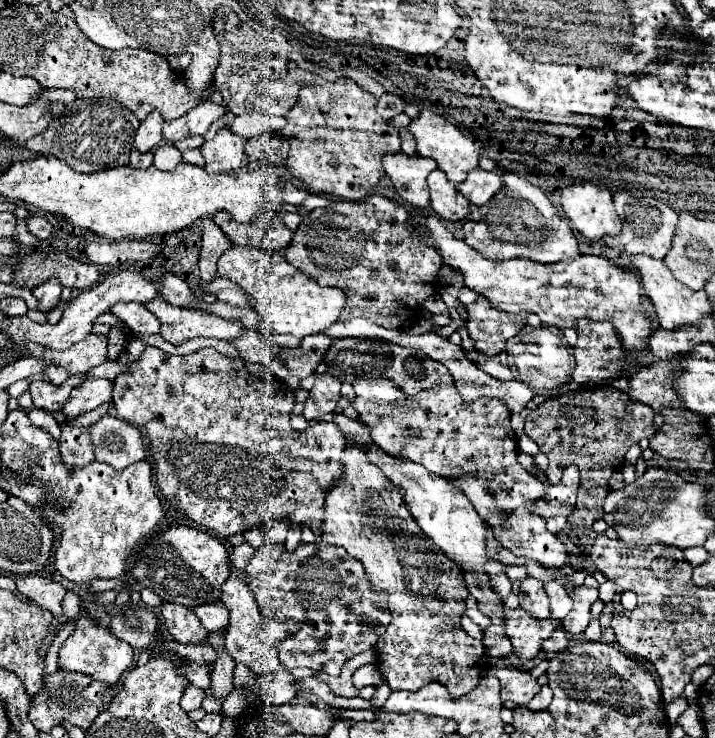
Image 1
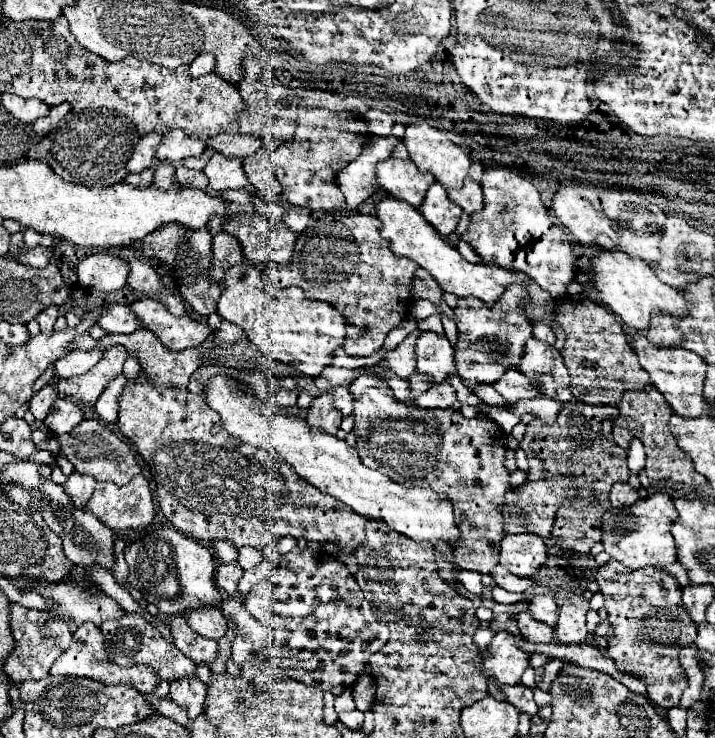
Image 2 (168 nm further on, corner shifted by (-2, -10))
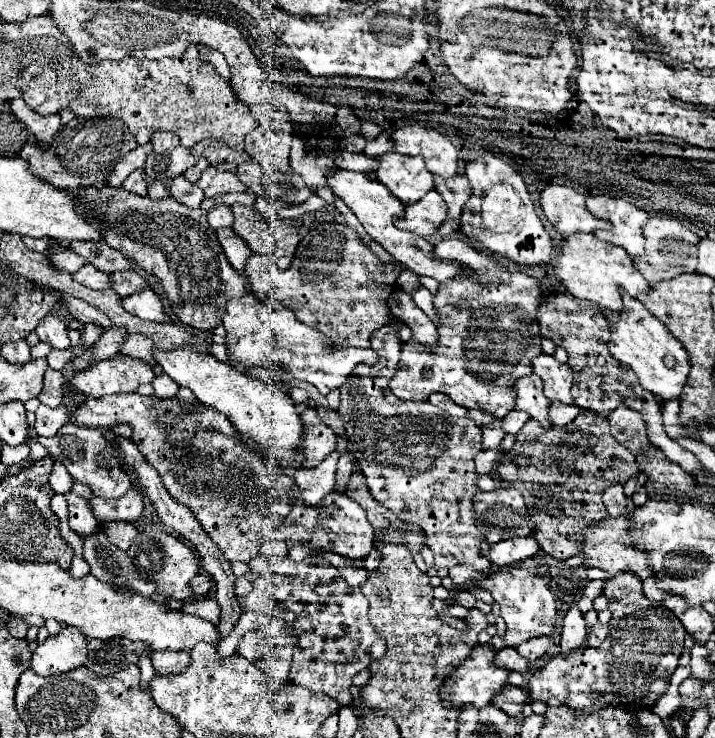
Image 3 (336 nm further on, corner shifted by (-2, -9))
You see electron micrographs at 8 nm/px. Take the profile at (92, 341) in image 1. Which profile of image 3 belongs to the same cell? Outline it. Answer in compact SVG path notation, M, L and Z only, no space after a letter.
M118 353L90 369L78 371L68 381L68 389L100 399L116 393L132 393L140 383L150 383L152 377L154 371L148 363Z

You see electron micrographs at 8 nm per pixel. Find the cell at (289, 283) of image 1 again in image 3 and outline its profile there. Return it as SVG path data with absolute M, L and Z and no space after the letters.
M246 291L242 297L234 297L226 303L226 315L222 323L228 331L226 347L234 365L270 367L280 363L296 379L312 383L322 395L328 395L332 389L344 385L346 377L356 365L374 365L378 361L378 353L374 353L374 349L344 351L344 347L330 345L330 337L326 337L314 325L298 321L292 309L284 307L280 301L258 301L252 291Z

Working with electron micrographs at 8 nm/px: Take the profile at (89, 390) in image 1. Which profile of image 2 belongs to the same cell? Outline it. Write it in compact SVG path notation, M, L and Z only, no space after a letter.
M58 398L52 404L48 416L44 418L44 424L50 432L64 434L64 432L70 432L82 420L84 420L84 412L80 410L78 404L74 404L68 398Z

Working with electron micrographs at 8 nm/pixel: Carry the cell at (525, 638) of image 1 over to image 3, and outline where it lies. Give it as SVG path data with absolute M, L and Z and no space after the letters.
M476 645L472 649L472 653L468 655L468 659L452 673L446 677L444 687L442 687L442 699L446 705L464 705L464 703L472 703L474 707L482 707L490 703L490 697L494 697L494 693L502 691L502 685L506 685L510 671L504 667L498 667L494 663L496 657L496 649L492 645Z

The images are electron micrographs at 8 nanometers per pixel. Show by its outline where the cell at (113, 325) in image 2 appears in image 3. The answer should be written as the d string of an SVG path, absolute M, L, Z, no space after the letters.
M62 295L68 311L72 313L74 319L78 319L80 323L92 323L98 325L102 329L110 329L114 323L110 321L110 317L106 313L102 313L100 309L96 309L94 305L78 299L78 297L70 297L70 295Z

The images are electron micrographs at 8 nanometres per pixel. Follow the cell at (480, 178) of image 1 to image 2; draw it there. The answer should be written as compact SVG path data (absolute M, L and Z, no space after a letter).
M470 178L464 180L464 186L460 190L448 190L448 196L468 214L482 210L482 188Z

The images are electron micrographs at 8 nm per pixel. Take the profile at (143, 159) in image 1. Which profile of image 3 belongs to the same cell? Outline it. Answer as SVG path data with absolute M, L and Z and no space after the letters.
M138 169L134 173L128 175L128 179L122 183L122 187L130 193L136 193L141 197L148 195L147 193L147 182L145 180L145 174L143 169Z

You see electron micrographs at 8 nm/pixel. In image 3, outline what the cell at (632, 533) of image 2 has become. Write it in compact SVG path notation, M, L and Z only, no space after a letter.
M628 515L606 517L596 527L596 533L584 535L584 567L600 567L610 575L616 575L618 571L630 571L640 579L652 577L646 553L634 549L634 545L626 545L620 539L622 533L630 533Z

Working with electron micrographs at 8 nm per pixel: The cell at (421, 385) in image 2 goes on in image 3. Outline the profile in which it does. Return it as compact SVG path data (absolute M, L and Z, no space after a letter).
M444 239L434 245L434 251L440 257L472 267L476 277L470 279L476 281L462 279L440 285L434 295L434 305L442 317L436 325L440 335L438 353L428 357L426 349L414 339L404 343L390 389L404 401L426 401L430 393L440 391L466 409L482 409L496 417L504 417L514 407L514 393L510 387L522 373L530 373L516 365L530 365L532 357L542 353L536 319L538 305L542 303L542 289L532 275L520 269L500 267L486 257L484 251L470 247L460 239Z

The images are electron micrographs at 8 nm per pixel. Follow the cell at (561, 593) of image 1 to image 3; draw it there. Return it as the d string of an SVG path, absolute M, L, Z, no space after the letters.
M510 569L510 571L498 571L490 573L480 587L488 589L494 597L494 601L500 605L502 619L506 621L506 647L518 647L518 643L536 637L536 635L550 635L556 627L556 601L550 595L550 589L546 581L540 576L524 574L524 569Z

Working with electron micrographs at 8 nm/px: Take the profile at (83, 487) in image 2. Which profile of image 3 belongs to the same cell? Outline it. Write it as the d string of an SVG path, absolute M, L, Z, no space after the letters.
M74 491L66 493L66 501L68 501L68 511L70 511L70 529L80 533L80 535L92 535L98 531L98 521L92 517L90 505L84 497L76 495Z

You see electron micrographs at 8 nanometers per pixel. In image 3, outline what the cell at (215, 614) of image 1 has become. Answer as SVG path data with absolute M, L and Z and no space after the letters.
M198 597L198 599L192 601L192 603L184 603L182 613L196 615L196 617L200 617L200 619L206 619L206 621L214 623L214 625L220 625L220 609L218 609L218 603L216 603L214 599Z

